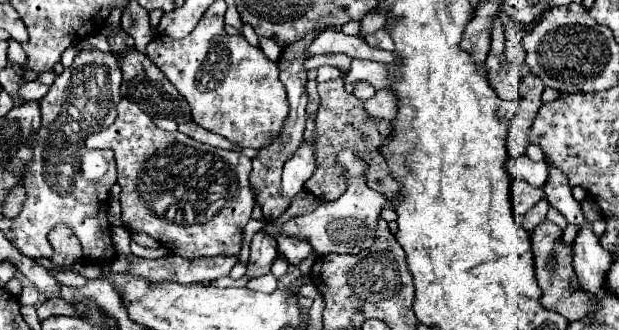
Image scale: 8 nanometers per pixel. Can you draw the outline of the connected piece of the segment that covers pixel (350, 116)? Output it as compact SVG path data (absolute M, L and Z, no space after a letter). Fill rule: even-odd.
M332 79L332 81L324 81L318 83L318 93L320 93L320 109L316 113L316 129L314 129L314 157L316 157L316 171L314 175L304 183L304 189L308 193L312 193L316 199L320 201L334 201L338 199L344 191L346 191L346 181L340 175L340 169L336 165L336 153L342 147L354 149L362 155L362 159L368 163L368 173L366 173L366 185L382 195L386 195L386 199L392 199L394 193L398 193L398 183L394 183L394 179L388 173L388 165L384 161L384 157L380 155L378 147L386 141L388 135L388 121L386 127L380 133L378 121L368 117L362 109L362 101L356 99L352 93L348 93L344 89L342 79Z

